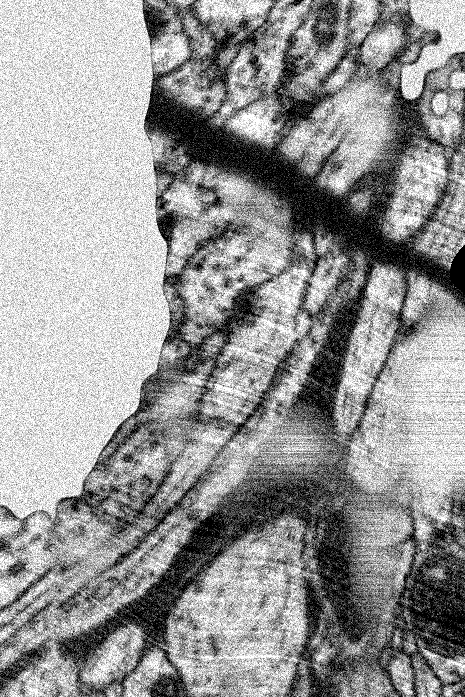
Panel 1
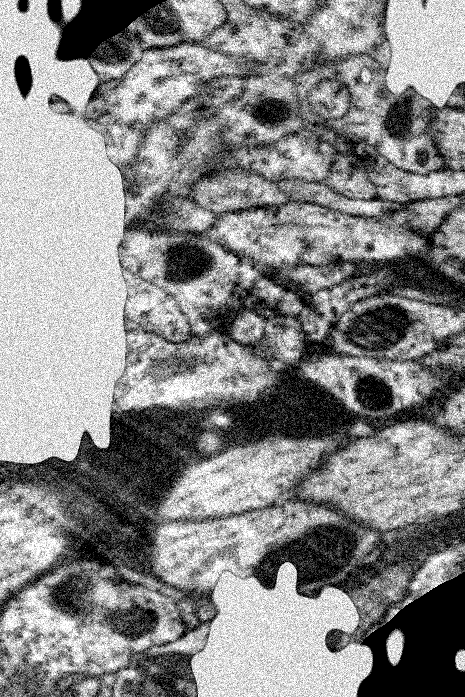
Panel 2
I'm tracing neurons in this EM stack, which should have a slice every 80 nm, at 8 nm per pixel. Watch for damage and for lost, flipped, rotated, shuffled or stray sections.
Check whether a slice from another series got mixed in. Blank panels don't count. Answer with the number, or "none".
none

